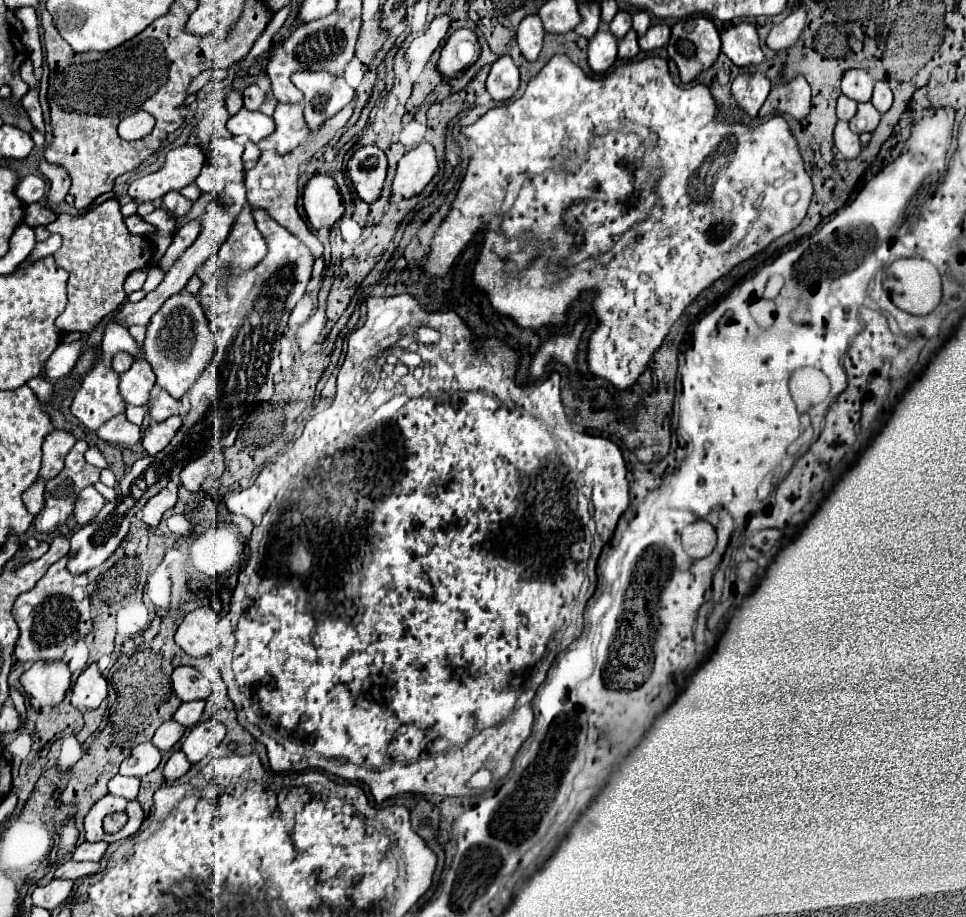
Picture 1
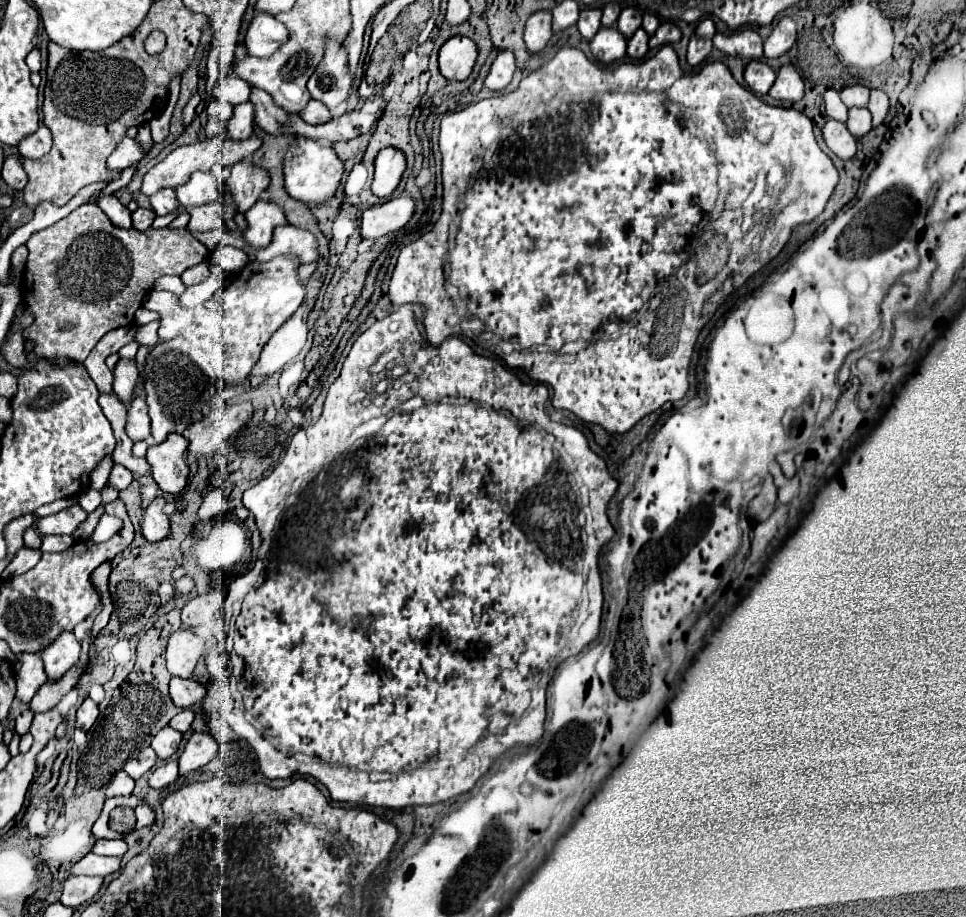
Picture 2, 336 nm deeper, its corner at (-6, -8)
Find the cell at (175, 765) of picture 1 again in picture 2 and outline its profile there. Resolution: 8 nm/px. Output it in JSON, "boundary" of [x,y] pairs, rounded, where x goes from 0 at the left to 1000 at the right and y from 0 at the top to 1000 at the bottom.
{"boundary":[[[175,829],[167,835],[163,835],[156,846],[154,846],[154,857],[156,859],[173,859],[185,848],[185,833],[183,829]]]}

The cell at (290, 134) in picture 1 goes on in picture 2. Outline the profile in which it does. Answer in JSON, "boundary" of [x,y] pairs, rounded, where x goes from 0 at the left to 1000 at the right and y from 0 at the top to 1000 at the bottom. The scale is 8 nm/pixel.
{"boundary":[[[320,109],[320,113],[312,120],[312,129],[320,135],[334,135],[343,129],[343,122],[339,120],[339,116],[334,111]]]}

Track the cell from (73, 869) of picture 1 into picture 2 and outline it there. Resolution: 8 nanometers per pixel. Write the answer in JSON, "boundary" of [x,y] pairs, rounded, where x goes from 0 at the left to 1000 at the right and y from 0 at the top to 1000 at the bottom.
{"boundary":[[[90,931],[90,933],[86,933],[82,940],[78,940],[73,944],[73,953],[78,953],[78,955],[82,955],[82,953],[111,955],[111,953],[123,949],[123,940],[125,940],[125,936],[119,936],[119,933]]]}

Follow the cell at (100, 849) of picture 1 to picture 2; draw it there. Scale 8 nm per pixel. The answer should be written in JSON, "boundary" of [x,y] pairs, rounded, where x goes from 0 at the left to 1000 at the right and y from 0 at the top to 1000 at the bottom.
{"boundary":[[[100,916],[94,929],[100,933],[127,933],[131,929],[131,920],[127,916]]]}

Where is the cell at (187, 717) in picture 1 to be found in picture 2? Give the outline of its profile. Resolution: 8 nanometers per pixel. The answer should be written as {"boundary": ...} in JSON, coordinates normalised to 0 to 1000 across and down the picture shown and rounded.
{"boundary":[[[187,774],[177,787],[175,787],[175,792],[179,792],[181,796],[185,796],[185,798],[194,798],[196,794],[198,794],[198,790],[200,790],[200,783],[202,783],[202,779],[200,779],[200,774]]]}

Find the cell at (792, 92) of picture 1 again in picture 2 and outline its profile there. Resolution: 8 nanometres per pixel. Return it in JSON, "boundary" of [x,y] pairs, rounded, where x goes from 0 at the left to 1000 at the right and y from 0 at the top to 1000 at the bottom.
{"boundary":[[[819,70],[806,74],[804,87],[800,96],[796,98],[796,105],[802,109],[817,109],[817,111],[831,109],[833,92],[831,92],[831,85],[825,81],[825,76]]]}

